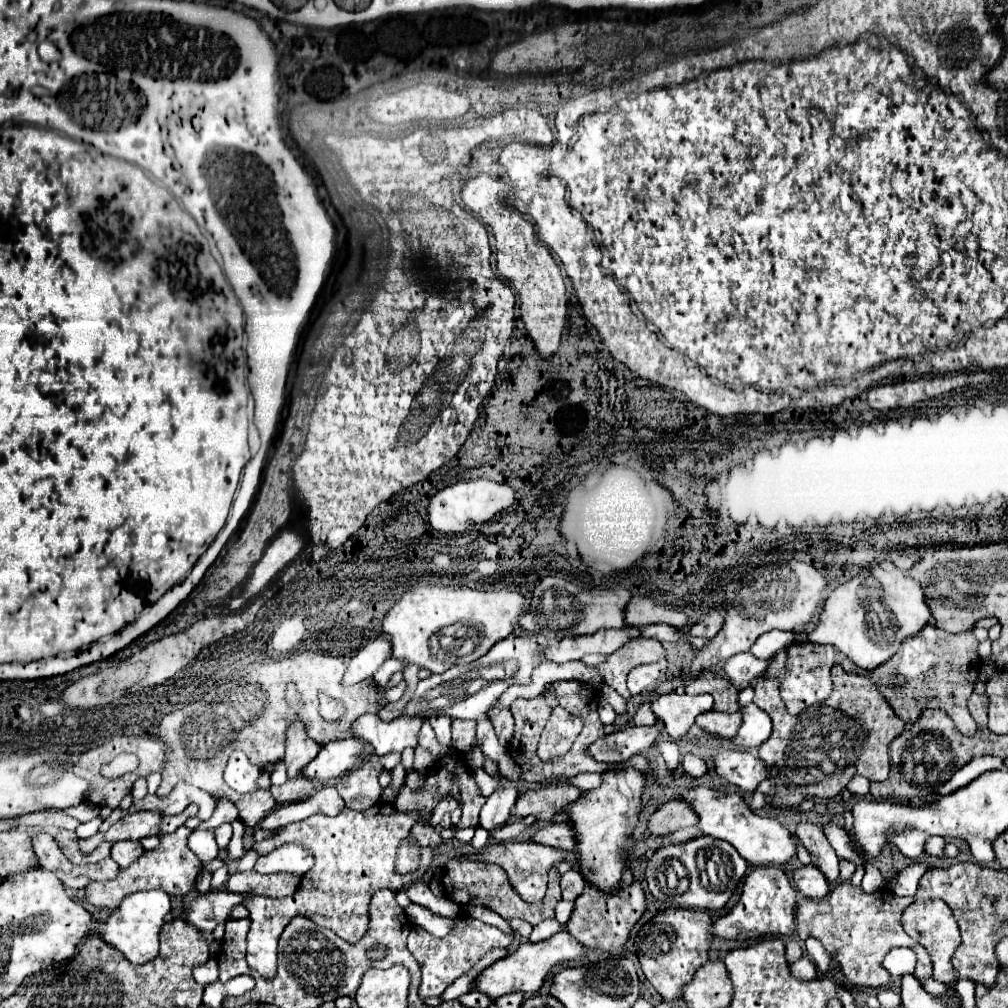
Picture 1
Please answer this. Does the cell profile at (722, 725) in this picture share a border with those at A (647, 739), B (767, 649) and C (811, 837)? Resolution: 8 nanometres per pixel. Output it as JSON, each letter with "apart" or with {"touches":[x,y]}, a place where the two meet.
{"A":"apart","B":"apart","C":"apart"}

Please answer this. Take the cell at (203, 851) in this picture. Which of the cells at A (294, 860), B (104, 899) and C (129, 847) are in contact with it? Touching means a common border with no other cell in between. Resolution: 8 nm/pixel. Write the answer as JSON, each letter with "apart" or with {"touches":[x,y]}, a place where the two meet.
{"A":"apart","B":{"touches":[193,851]},"C":"apart"}

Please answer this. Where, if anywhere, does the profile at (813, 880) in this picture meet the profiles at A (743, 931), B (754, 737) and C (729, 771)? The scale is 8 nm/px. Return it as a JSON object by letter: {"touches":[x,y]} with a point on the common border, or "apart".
{"A":{"touches":[796,889]},"B":"apart","C":"apart"}

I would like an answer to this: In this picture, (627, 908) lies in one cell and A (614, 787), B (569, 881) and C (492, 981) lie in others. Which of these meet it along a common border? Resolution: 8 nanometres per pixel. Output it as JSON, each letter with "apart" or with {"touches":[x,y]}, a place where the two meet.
{"A":{"touches":[600,888]},"B":{"touches":[582,892]},"C":{"touches":[576,939]}}

